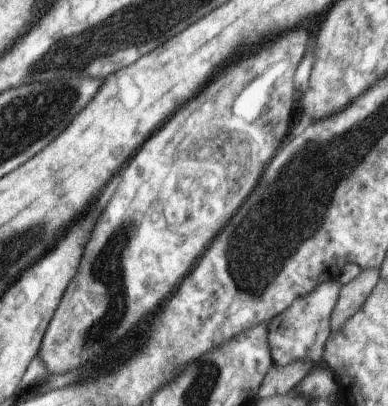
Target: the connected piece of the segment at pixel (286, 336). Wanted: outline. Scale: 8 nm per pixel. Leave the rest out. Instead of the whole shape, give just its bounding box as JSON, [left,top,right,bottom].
[268,277,340,365]

